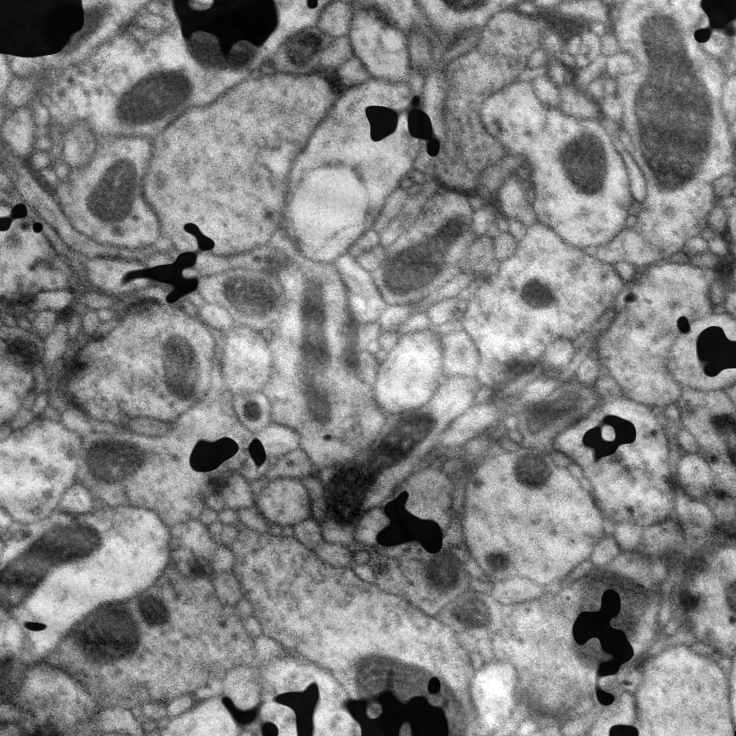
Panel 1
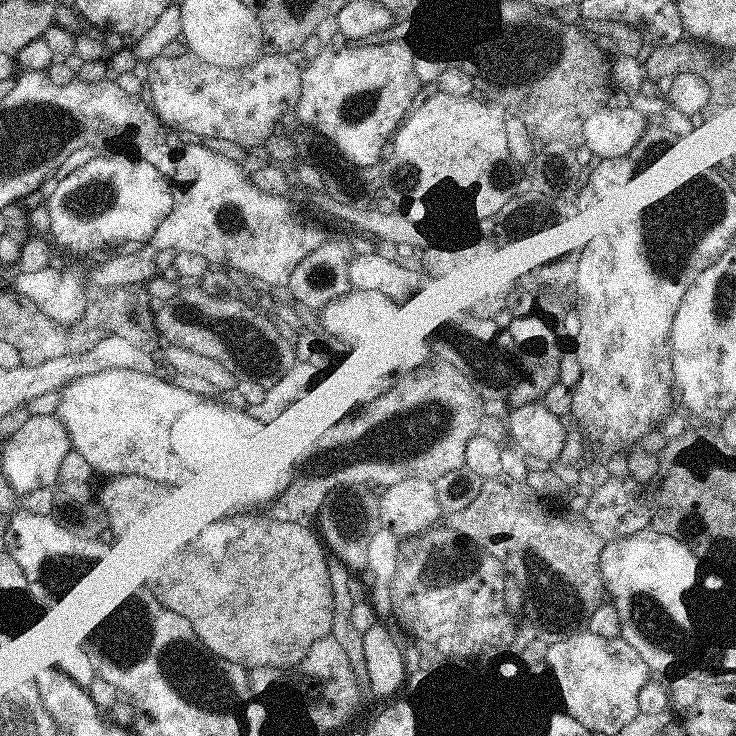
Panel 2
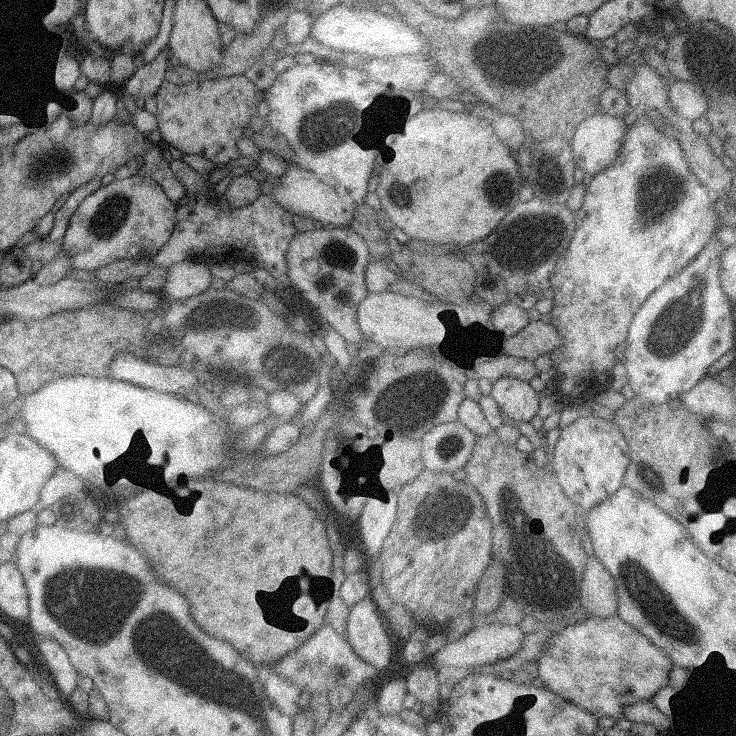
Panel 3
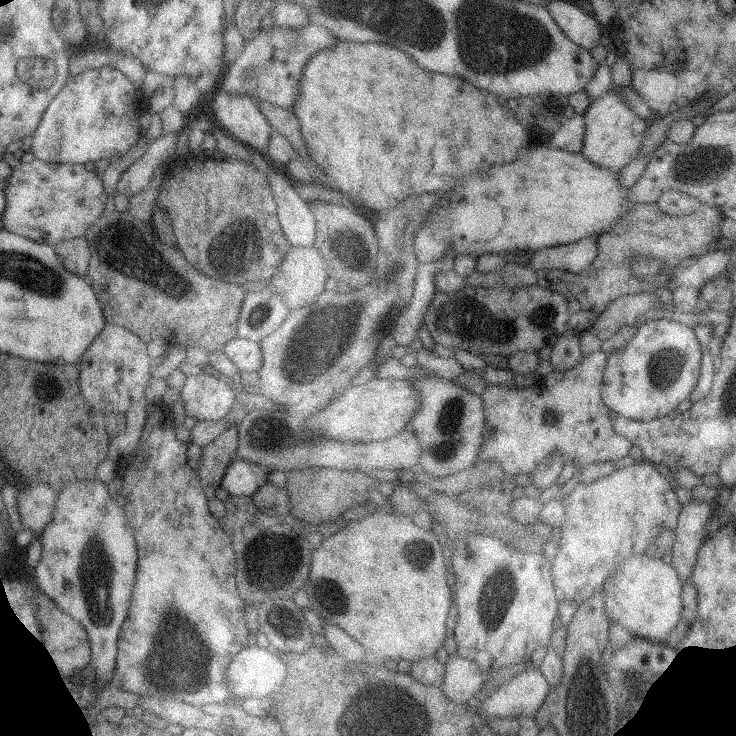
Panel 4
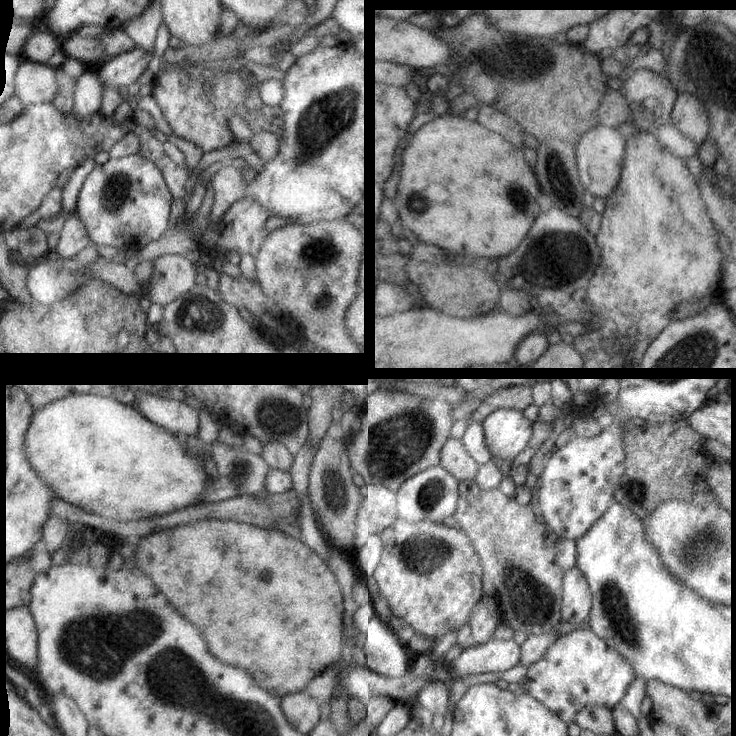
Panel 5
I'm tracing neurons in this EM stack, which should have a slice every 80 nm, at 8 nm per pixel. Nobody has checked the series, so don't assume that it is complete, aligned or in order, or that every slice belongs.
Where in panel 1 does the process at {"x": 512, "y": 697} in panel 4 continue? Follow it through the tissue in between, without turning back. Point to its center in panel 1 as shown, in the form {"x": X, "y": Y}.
{"x": 693, "y": 472}

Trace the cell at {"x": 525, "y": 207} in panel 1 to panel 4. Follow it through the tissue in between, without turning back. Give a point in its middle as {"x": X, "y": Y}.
{"x": 623, "y": 311}

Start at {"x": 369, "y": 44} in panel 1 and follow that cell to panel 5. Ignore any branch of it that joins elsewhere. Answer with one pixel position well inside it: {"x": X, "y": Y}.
{"x": 15, "y": 519}

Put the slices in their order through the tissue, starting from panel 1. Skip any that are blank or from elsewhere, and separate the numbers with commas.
1, 2, 4, 3, 5

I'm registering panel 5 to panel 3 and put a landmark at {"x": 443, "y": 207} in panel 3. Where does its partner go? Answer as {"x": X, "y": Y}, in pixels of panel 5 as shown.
{"x": 466, "y": 211}

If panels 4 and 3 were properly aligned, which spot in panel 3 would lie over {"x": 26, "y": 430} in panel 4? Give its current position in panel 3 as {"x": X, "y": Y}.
{"x": 686, "y": 456}

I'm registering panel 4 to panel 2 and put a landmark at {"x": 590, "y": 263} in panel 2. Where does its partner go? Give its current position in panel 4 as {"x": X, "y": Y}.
{"x": 223, "y": 565}

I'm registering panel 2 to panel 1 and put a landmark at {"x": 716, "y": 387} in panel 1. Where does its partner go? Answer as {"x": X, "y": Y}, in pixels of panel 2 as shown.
{"x": 261, "y": 21}

